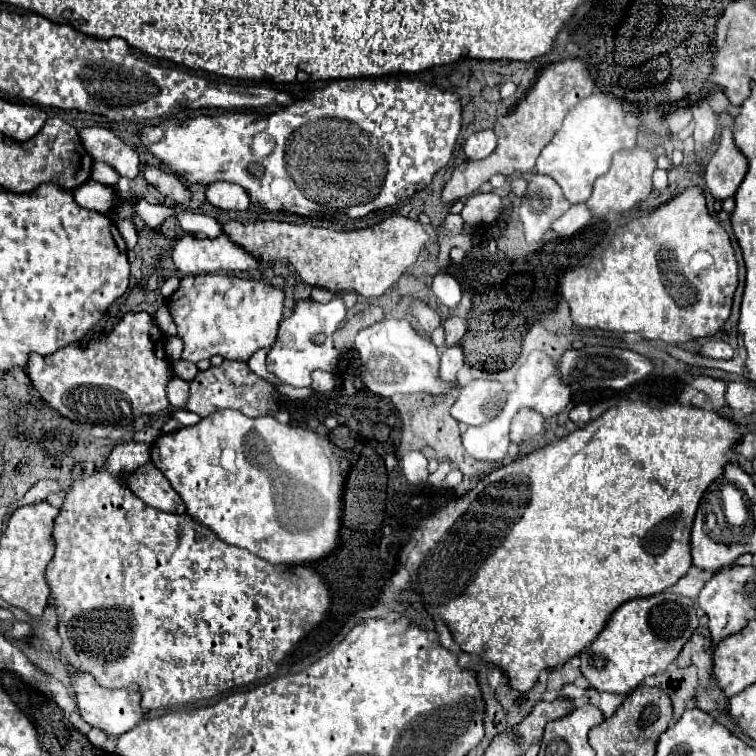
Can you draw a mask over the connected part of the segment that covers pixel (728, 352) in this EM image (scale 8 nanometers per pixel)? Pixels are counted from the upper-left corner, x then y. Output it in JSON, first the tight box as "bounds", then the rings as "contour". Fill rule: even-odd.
{"bounds":[700,341,734,359],"contour":[[[708,341],[700,347],[700,355],[710,359],[730,359],[734,357],[734,349],[724,341]]]}

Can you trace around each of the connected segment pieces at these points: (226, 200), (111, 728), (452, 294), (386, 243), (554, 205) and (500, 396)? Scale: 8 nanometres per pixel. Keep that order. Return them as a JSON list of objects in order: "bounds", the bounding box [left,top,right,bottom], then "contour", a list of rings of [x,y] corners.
[{"bounds":[206,183,250,211],"contour":[[[214,183],[214,185],[208,185],[206,199],[214,207],[220,207],[220,209],[226,209],[226,211],[244,211],[250,205],[248,193],[242,187],[232,185],[232,183]]]},{"bounds":[72,673,144,735],"contour":[[[72,673],[72,685],[76,691],[78,709],[80,709],[82,719],[94,727],[100,727],[102,731],[110,735],[122,735],[130,731],[144,717],[142,707],[138,707],[138,693],[134,691],[134,687],[130,687],[130,691],[126,689],[106,691],[94,679],[90,679],[90,675],[78,675],[78,673]]]},{"bounds":[430,273,462,307],"contour":[[[436,273],[430,289],[436,295],[436,299],[446,307],[456,307],[460,303],[462,287],[450,273]]]},{"bounds":[224,215,430,297],"contour":[[[390,215],[382,223],[366,229],[334,231],[314,225],[294,225],[282,221],[238,223],[226,221],[224,233],[258,261],[288,261],[300,279],[312,287],[334,293],[356,291],[364,297],[380,297],[392,289],[398,277],[418,259],[418,253],[430,243],[430,235],[418,221],[402,215]]]},{"bounds":[520,173,570,243],"contour":[[[534,173],[530,177],[528,189],[522,197],[522,205],[520,205],[520,221],[524,223],[524,233],[526,233],[526,241],[528,243],[538,243],[552,227],[552,223],[562,217],[566,211],[570,209],[570,201],[564,197],[560,185],[552,179],[552,177],[544,177],[540,173]]]},{"bounds":[450,379,508,425],"contour":[[[476,379],[460,389],[460,395],[450,413],[460,423],[482,425],[502,411],[506,397],[508,393],[500,381]]]}]

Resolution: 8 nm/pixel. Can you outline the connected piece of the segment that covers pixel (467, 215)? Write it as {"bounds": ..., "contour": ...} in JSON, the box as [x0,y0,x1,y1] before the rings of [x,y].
{"bounds":[462,191,502,223],"contour":[[[488,191],[488,193],[476,193],[472,195],[464,209],[462,209],[462,219],[464,223],[468,223],[468,219],[472,223],[492,223],[494,217],[498,217],[502,211],[502,199],[498,193]]]}

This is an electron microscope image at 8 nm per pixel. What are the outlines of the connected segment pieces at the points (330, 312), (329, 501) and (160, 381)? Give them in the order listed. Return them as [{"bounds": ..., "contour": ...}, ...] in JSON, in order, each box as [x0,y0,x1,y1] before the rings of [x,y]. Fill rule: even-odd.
[{"bounds":[266,297,346,387],"contour":[[[334,297],[328,303],[316,303],[312,299],[298,301],[294,313],[280,323],[276,343],[268,351],[266,357],[268,371],[290,387],[308,387],[312,381],[310,373],[314,369],[332,371],[340,357],[340,353],[332,345],[332,333],[338,329],[344,317],[346,317],[346,307],[340,301],[340,297]]]},{"bounds":[152,409,346,565],"contour":[[[224,409],[224,411],[216,411],[214,415],[202,419],[198,425],[184,427],[184,429],[172,431],[172,433],[162,433],[160,439],[156,439],[154,445],[152,445],[152,461],[168,477],[168,481],[172,483],[172,487],[180,493],[182,501],[188,507],[188,513],[194,519],[198,519],[200,523],[204,523],[206,527],[210,527],[226,543],[238,545],[242,549],[248,549],[254,555],[260,555],[262,559],[266,559],[266,561],[270,561],[274,565],[288,565],[288,563],[294,563],[296,565],[296,563],[324,561],[324,557],[328,557],[332,551],[336,551],[340,547],[342,491],[344,491],[344,485],[346,485],[346,477],[340,471],[339,459],[335,453],[335,447],[327,435],[320,435],[312,429],[302,426],[278,423],[272,415],[264,415],[262,417],[256,417],[256,419],[250,419],[250,417],[242,415],[242,413],[236,413],[234,409]]]},{"bounds":[26,311,176,427],"contour":[[[146,311],[126,313],[122,321],[108,335],[90,339],[86,349],[78,345],[70,345],[48,357],[34,355],[34,359],[30,359],[30,367],[26,369],[26,373],[32,379],[34,387],[38,389],[40,397],[46,403],[50,403],[50,407],[56,409],[62,417],[68,417],[80,423],[104,423],[110,427],[130,425],[134,423],[134,417],[156,415],[168,409],[170,403],[168,403],[166,387],[176,377],[174,367],[168,363],[168,357],[166,357],[164,333],[156,325],[154,317]]]}]

